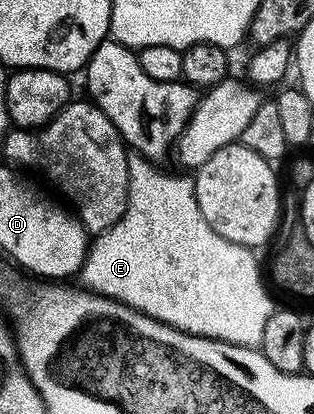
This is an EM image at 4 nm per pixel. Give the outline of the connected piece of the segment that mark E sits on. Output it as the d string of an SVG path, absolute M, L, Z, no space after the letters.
M129 151L128 169L130 170L130 190L128 191L128 205L126 214L108 232L101 232L91 241L88 249L88 256L84 260L84 266L78 273L78 280L81 280L83 287L90 292L97 292L99 296L109 296L111 300L122 302L130 306L136 312L144 312L150 318L160 320L171 328L177 328L183 332L189 332L195 336L205 336L211 340L224 340L228 344L240 344L244 348L256 348L262 342L262 332L266 330L266 322L274 311L274 303L268 297L264 289L264 280L260 277L260 268L256 265L257 253L250 248L244 248L241 244L232 244L226 238L214 234L210 230L210 222L202 218L202 210L198 210L198 198L196 197L196 186L191 179L184 176L171 176L163 172L160 166L153 161L147 160L140 152Z

